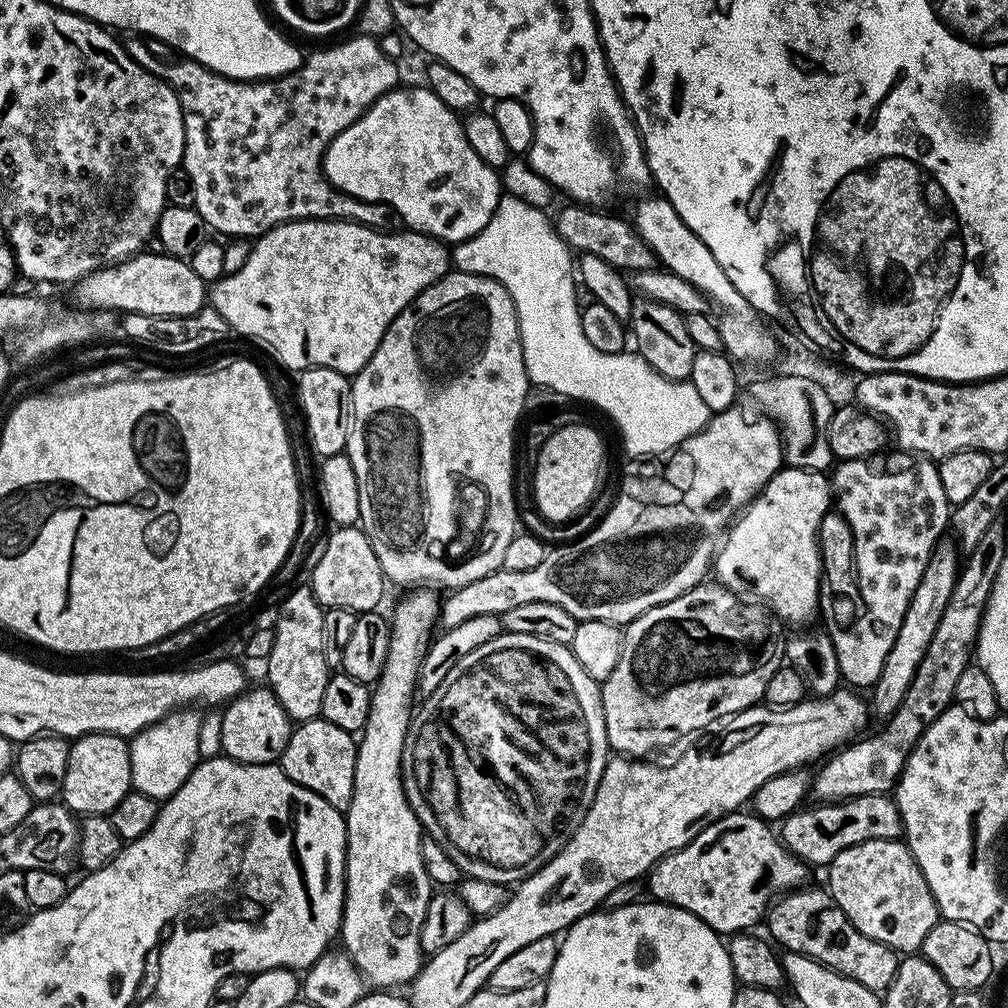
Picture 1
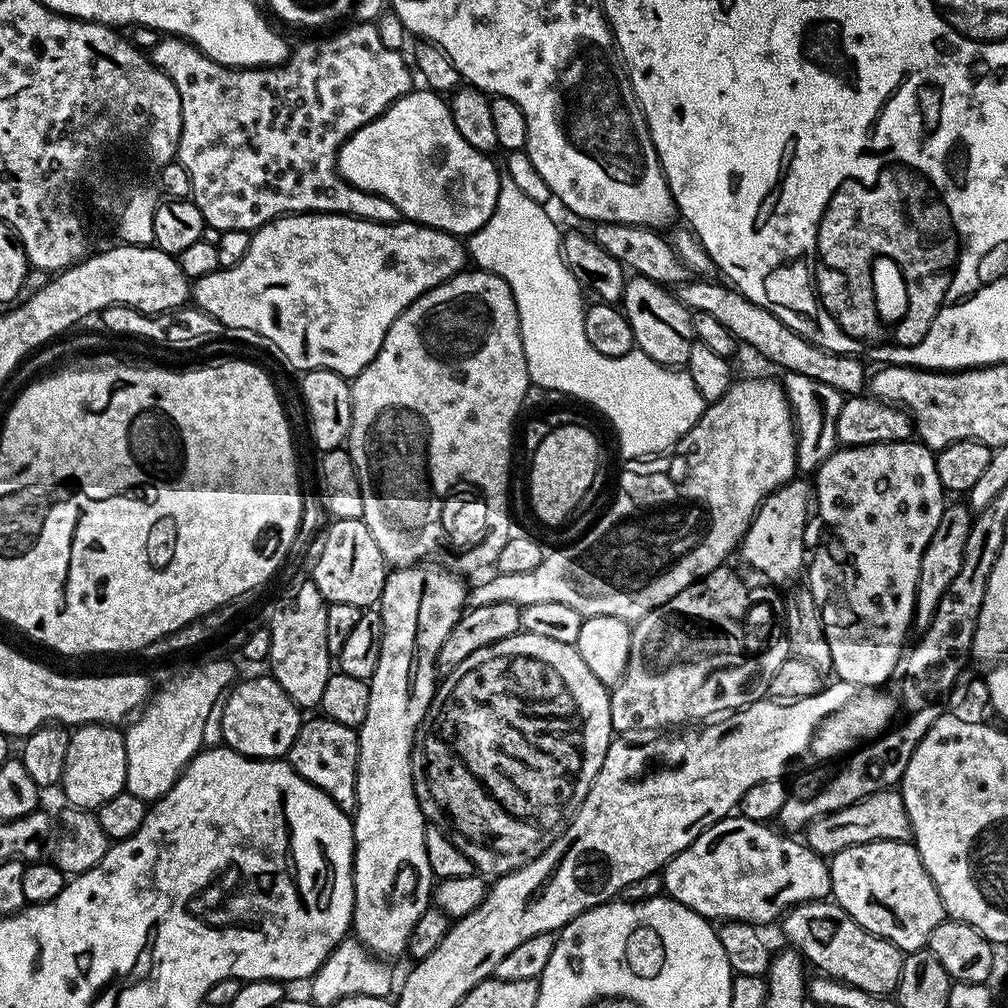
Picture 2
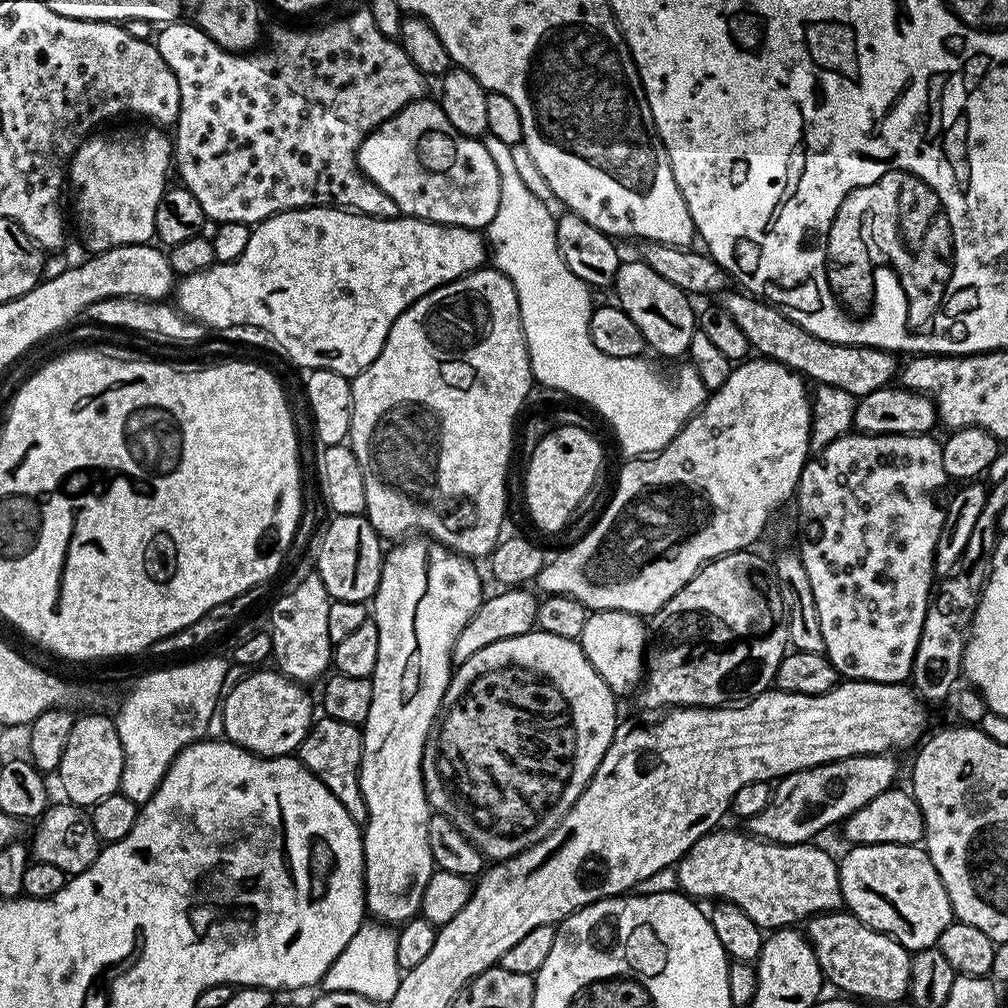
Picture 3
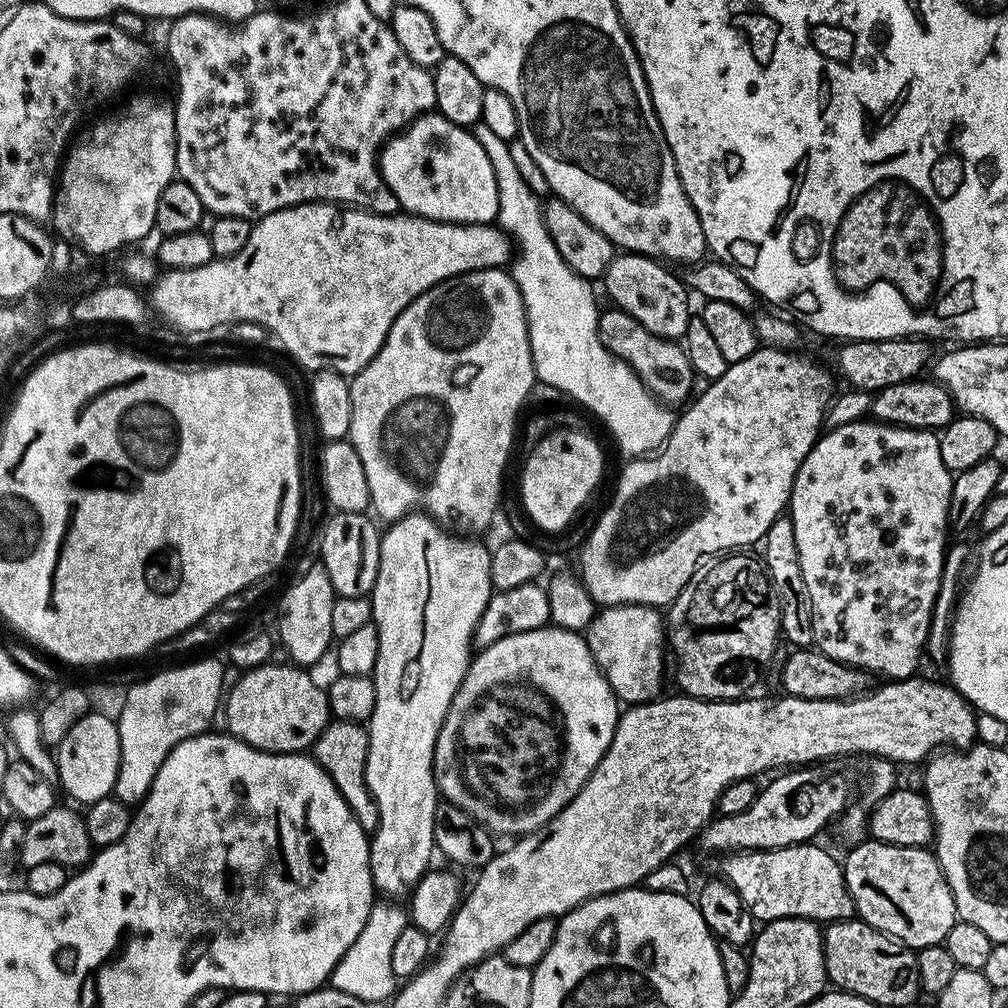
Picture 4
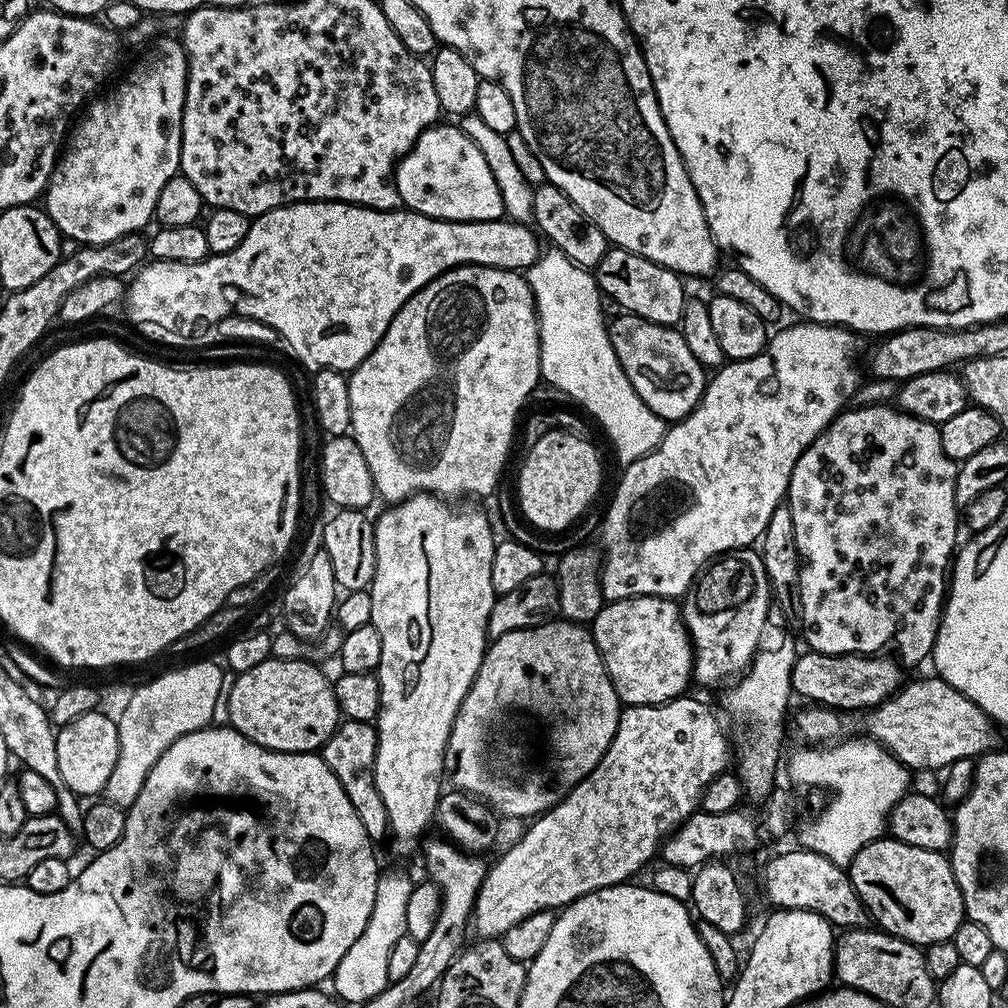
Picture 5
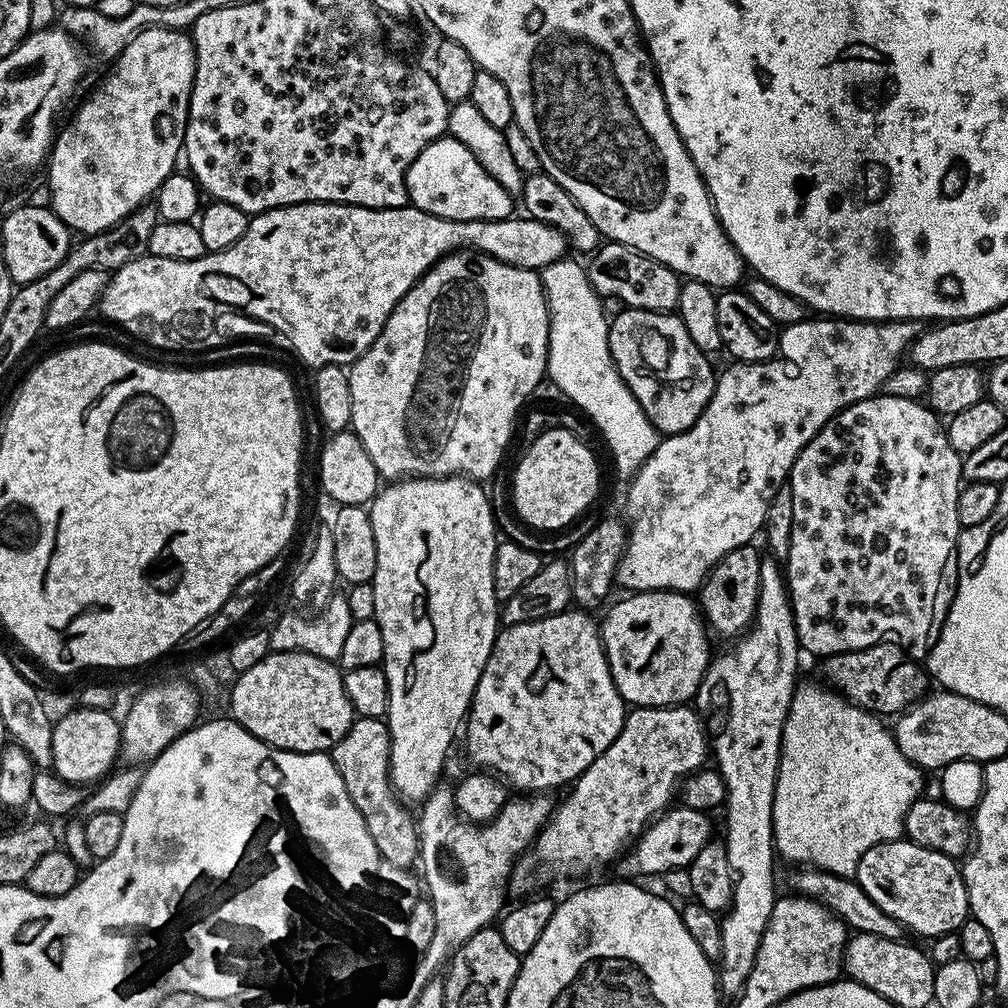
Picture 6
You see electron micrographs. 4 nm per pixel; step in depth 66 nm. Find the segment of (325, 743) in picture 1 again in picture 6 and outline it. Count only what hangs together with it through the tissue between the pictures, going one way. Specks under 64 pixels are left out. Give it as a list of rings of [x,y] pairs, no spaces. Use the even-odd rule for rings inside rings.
[[[356,716],[350,730],[346,730],[342,742],[330,750],[330,755],[338,774],[342,774],[342,782],[346,782],[350,802],[358,806],[358,814],[362,814],[366,830],[370,830],[370,838],[374,838],[374,846],[378,846],[381,861],[411,869],[420,855],[420,833],[417,821],[408,813],[411,811],[392,789],[387,723],[381,718]]]

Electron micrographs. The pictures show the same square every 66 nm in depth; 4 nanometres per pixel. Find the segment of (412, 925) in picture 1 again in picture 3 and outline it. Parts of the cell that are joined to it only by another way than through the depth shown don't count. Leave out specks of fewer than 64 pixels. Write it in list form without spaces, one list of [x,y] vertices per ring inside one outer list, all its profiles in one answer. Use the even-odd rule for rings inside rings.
[[[408,538],[397,544],[397,548],[387,549],[378,590],[370,601],[370,618],[378,626],[378,662],[370,677],[372,701],[362,726],[364,749],[360,767],[360,785],[368,811],[368,820],[362,826],[364,906],[369,917],[377,916],[372,918],[388,926],[399,926],[419,913],[426,882],[430,882],[434,871],[428,841],[430,809],[422,778],[424,747],[433,735],[448,683],[452,681],[454,642],[485,595],[480,572],[469,557],[450,552],[431,538]]]

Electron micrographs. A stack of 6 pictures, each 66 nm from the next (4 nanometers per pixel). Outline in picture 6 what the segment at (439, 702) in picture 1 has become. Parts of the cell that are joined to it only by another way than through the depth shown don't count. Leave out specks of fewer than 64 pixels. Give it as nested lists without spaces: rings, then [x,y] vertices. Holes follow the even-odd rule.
[[[565,610],[559,612],[557,616],[547,616],[541,620],[531,620],[525,624],[505,627],[496,637],[490,658],[478,678],[478,686],[472,695],[472,705],[468,708],[466,727],[462,732],[462,744],[464,740],[465,746],[468,747],[469,758],[476,763],[477,769],[495,774],[501,781],[511,785],[513,789],[515,789],[514,787],[520,788],[516,790],[524,794],[548,794],[551,793],[551,788],[560,788],[563,784],[571,785],[592,765],[594,758],[601,756],[606,750],[606,746],[610,746],[610,742],[614,742],[614,738],[618,738],[624,725],[626,705],[618,694],[618,690],[614,686],[614,678],[610,674],[610,666],[604,653],[604,642],[600,638],[600,624],[592,621],[588,617],[591,615],[587,611],[572,611]]]

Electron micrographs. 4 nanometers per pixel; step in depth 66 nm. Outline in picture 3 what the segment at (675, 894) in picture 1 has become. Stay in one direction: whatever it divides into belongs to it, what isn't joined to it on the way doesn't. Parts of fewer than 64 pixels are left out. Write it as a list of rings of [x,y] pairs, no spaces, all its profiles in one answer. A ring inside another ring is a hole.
[[[747,831],[707,832],[689,850],[680,863],[675,865],[679,891],[689,898],[705,902],[723,902],[738,906],[746,918],[750,918],[762,930],[775,930],[799,925],[822,912],[837,911],[844,903],[840,889],[840,869],[837,861],[824,848],[815,848],[815,843],[807,844],[770,844],[759,840]]]

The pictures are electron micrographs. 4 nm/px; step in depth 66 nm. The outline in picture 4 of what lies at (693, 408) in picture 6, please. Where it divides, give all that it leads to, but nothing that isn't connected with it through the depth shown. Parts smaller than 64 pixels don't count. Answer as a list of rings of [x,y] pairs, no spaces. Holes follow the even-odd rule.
[[[612,306],[609,309],[609,312],[599,313],[600,321],[596,327],[602,346],[610,350],[610,354],[629,364],[653,396],[665,398],[664,396],[672,396],[676,392],[678,399],[687,401],[693,395],[694,373],[683,347],[675,340],[664,340],[655,336],[650,330],[646,330],[646,326],[642,326],[642,322],[619,308]]]

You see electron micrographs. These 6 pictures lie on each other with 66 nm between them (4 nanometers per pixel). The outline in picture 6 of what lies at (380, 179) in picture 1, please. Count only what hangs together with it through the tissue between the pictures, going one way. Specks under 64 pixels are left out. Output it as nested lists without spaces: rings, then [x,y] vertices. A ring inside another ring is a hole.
[[[447,134],[430,142],[406,174],[411,207],[447,220],[507,220],[513,215],[513,193],[507,192],[474,158],[463,142]]]

